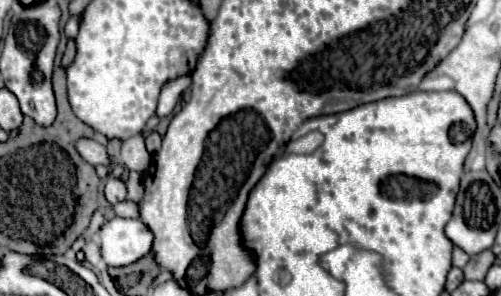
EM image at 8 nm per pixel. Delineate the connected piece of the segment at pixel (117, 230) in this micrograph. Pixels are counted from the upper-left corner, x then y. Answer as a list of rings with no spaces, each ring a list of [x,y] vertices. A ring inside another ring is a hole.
[[[114,217],[100,227],[100,255],[110,267],[124,267],[152,249],[152,233],[140,219]]]

